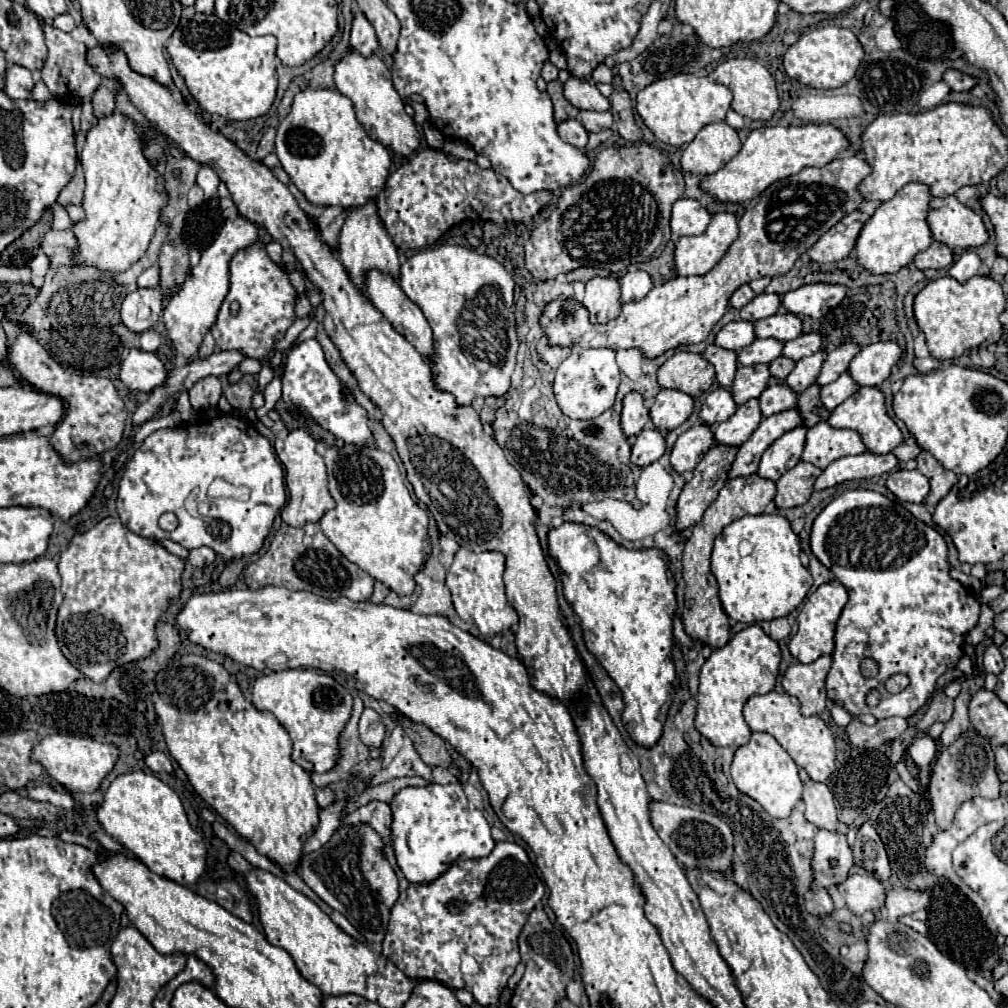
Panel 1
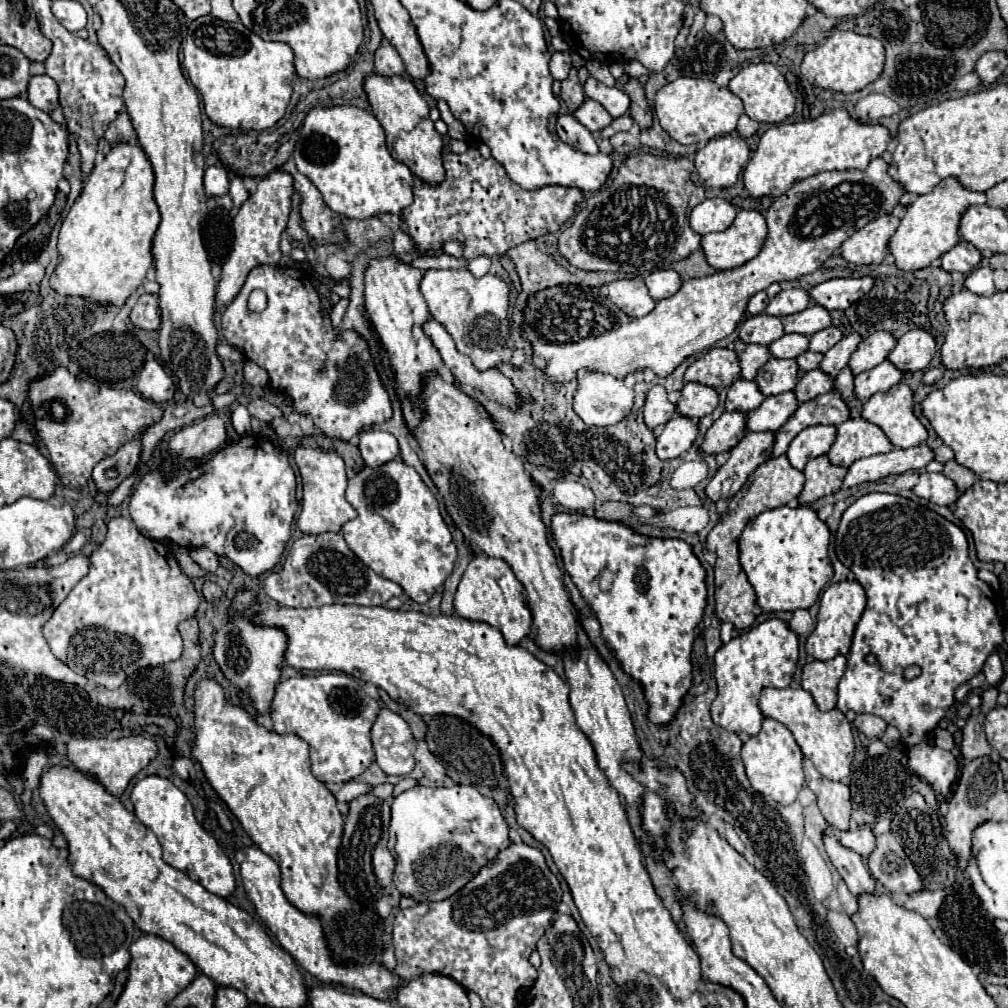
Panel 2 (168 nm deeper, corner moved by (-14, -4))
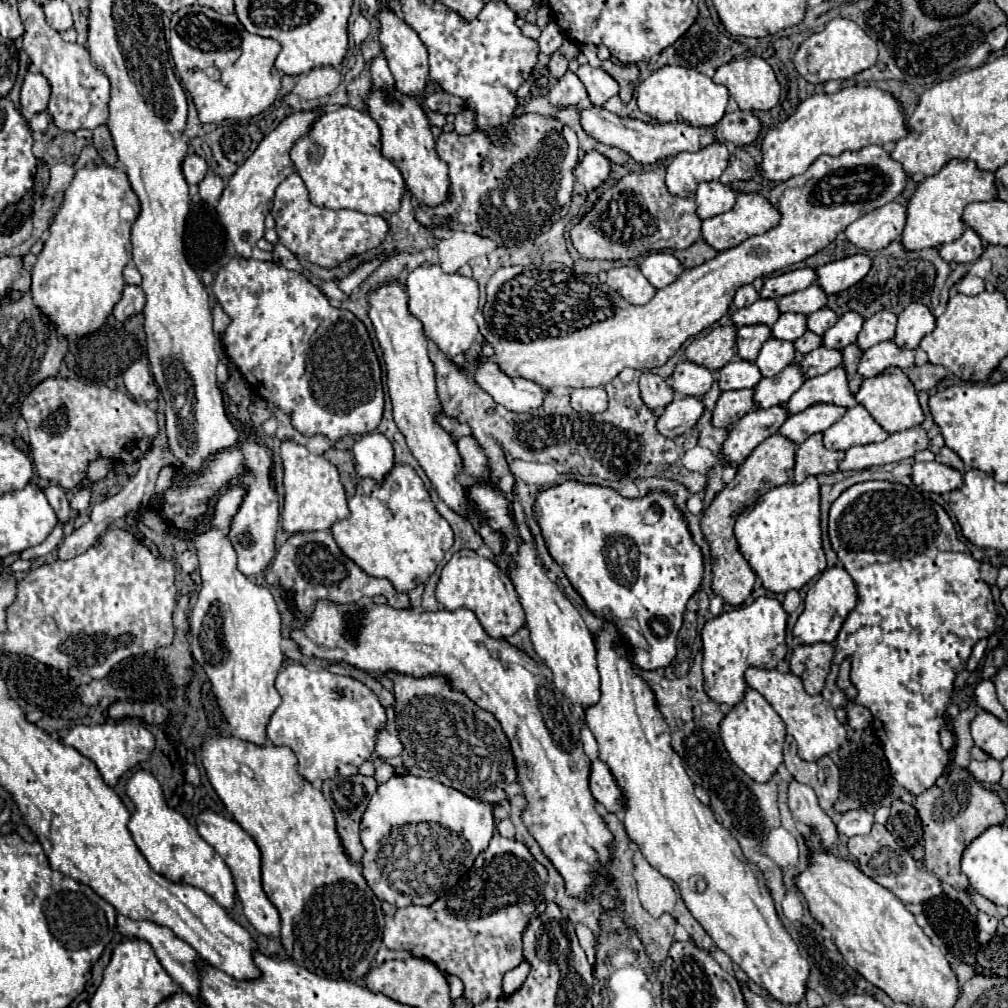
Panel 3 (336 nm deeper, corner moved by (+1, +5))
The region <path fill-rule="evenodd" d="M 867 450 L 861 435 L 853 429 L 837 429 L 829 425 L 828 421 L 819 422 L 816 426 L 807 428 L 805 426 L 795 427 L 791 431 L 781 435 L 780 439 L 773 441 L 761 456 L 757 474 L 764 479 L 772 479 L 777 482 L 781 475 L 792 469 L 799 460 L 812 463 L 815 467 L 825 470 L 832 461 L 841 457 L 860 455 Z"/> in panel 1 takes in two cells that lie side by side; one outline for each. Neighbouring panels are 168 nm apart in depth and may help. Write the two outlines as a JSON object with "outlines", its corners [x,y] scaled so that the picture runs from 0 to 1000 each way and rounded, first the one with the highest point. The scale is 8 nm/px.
{"outlines":[[[[818,418],[802,425],[795,456],[818,466],[825,457],[853,451],[859,446],[851,428],[830,426]]],[[[799,423],[789,424],[767,438],[755,452],[751,470],[771,478],[775,471],[789,463],[795,456],[801,427]]]]}

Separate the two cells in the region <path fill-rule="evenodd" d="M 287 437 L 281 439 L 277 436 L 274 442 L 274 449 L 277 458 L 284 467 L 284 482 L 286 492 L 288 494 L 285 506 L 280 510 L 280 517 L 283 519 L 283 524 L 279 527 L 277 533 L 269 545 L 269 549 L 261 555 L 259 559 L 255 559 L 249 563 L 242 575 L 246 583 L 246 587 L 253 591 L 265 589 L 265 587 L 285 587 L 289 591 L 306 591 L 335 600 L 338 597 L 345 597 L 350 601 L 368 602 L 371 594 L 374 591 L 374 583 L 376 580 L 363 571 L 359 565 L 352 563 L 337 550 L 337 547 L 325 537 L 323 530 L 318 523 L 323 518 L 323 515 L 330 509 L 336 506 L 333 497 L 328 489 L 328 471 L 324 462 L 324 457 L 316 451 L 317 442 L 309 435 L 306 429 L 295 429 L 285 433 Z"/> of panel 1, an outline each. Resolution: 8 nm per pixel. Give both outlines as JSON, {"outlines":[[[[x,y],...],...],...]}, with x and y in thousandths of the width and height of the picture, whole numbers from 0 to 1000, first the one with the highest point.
{"outlines":[[[[300,425],[283,432],[283,436],[275,433],[271,441],[275,454],[282,463],[282,478],[286,490],[285,498],[278,506],[278,513],[284,521],[302,523],[305,519],[316,518],[324,507],[331,505],[333,499],[325,485],[325,467],[321,453],[313,447],[313,437]]],[[[281,518],[268,540],[262,551],[247,559],[240,567],[245,583],[257,586],[268,581],[283,582],[287,586],[304,586],[330,595],[342,592],[352,597],[365,597],[364,595],[368,593],[373,575],[336,548],[334,543],[322,533],[315,518],[305,519],[302,523],[289,523]]]]}

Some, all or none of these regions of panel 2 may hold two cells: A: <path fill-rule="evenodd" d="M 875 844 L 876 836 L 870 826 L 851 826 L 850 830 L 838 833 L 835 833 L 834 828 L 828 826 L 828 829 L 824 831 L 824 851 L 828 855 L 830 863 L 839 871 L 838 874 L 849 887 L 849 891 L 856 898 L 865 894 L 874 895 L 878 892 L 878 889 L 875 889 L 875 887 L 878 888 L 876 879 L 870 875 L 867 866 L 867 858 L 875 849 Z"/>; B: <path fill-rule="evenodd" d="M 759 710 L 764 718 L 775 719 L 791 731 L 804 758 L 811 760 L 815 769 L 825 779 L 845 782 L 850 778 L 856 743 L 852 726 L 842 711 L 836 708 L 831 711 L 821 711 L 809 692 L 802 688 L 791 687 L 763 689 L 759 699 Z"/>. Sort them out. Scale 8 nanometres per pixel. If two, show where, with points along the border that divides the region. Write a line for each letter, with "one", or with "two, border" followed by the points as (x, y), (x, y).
A: two, border (837, 833), (837, 839), (844, 846), (854, 850), (866, 860)
B: one

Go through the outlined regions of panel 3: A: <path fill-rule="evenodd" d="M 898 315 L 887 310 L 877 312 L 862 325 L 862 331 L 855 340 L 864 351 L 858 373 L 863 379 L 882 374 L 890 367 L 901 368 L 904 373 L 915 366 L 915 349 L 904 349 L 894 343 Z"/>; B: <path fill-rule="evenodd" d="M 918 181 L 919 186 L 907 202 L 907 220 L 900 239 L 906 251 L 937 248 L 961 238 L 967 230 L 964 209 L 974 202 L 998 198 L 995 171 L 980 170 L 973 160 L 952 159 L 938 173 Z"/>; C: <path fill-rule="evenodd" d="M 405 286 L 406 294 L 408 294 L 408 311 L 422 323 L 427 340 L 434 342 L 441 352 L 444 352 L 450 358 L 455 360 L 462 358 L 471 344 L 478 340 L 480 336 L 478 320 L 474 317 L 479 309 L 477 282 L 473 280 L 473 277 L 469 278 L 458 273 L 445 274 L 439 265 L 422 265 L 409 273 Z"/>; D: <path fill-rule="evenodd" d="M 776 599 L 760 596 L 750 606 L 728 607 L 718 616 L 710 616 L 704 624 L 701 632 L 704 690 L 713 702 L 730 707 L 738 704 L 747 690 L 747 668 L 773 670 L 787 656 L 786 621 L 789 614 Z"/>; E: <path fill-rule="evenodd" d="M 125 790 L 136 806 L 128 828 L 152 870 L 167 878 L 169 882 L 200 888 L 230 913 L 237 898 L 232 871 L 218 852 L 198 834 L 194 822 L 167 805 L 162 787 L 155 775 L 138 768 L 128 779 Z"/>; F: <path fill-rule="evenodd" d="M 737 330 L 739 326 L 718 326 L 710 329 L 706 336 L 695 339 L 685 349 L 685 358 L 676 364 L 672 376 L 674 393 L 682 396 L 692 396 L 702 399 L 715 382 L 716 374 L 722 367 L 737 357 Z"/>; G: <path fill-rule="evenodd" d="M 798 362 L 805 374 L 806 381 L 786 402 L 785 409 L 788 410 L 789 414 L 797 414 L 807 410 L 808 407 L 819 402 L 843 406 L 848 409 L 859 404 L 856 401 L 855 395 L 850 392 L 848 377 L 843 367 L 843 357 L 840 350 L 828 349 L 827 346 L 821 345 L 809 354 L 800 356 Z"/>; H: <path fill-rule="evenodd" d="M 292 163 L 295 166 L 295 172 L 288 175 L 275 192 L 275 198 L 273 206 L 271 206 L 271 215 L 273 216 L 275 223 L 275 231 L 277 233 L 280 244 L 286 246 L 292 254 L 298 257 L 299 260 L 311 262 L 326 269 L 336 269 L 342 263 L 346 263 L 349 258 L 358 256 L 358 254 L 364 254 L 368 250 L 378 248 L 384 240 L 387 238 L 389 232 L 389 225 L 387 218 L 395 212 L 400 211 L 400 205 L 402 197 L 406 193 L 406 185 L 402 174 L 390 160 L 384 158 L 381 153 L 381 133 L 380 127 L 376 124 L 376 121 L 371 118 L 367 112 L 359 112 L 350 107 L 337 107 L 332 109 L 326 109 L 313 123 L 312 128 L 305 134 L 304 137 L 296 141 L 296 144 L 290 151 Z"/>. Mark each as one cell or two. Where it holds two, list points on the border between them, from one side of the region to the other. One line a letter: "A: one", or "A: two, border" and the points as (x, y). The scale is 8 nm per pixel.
A: two, border (892, 340), (885, 339), (864, 351)
B: one
C: one
D: one
E: one
F: two, border (684, 358), (705, 365), (715, 374)
G: two, border (842, 365), (836, 365), (824, 373), (806, 379)
H: two, border (295, 171), (303, 181), (308, 197), (316, 205), (330, 209), (348, 208), (386, 218)

